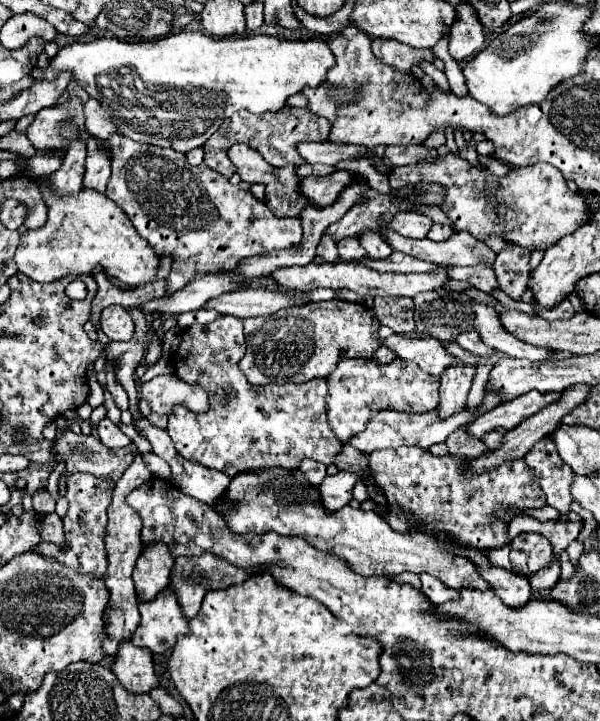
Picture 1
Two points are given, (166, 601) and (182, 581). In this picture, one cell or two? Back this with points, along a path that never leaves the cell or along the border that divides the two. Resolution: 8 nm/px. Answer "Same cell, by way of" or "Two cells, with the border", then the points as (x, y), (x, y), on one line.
Two cells, with the border (168, 587), (177, 593), (183, 614), (188, 618), (188, 621), (192, 622)

